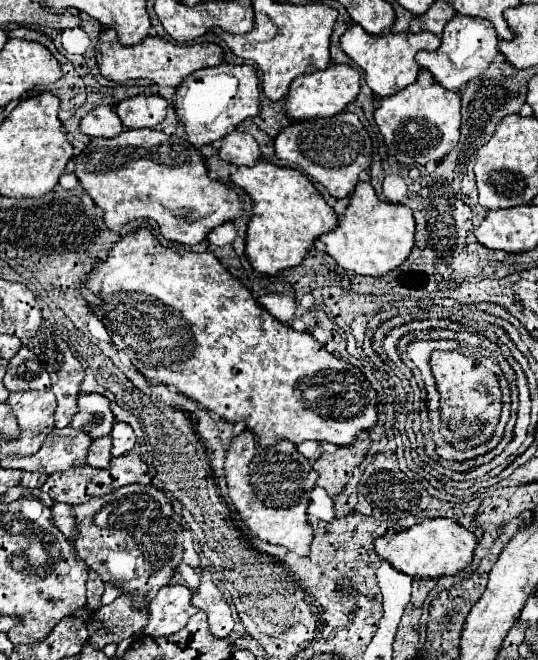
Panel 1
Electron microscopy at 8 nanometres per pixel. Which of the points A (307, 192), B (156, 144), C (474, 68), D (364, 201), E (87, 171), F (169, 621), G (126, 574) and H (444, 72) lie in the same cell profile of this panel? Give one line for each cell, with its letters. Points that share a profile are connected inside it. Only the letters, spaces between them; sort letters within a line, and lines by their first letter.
A
B E
C H
D
F
G

